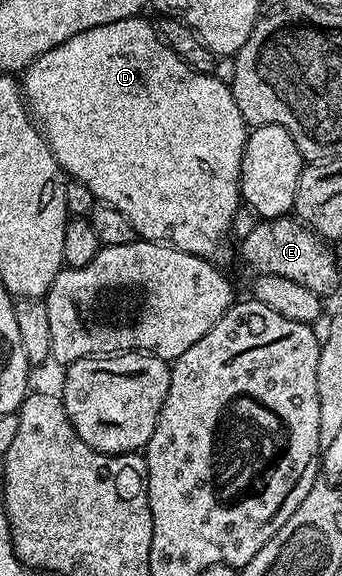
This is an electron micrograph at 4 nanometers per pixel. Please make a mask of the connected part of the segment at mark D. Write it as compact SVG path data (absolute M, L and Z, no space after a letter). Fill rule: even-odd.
M136 16L113 20L113 24L101 24L101 28L77 32L77 36L69 36L65 44L57 44L57 48L49 48L49 52L37 55L30 66L22 71L21 89L28 111L37 119L43 137L68 179L85 184L85 188L89 188L89 192L93 192L102 205L125 212L129 224L133 224L136 235L142 241L156 242L216 264L222 263L223 253L227 250L223 237L228 237L233 216L241 205L239 173L249 133L247 121L241 116L241 108L237 108L237 100L233 100L231 95L230 85L222 83L214 74L202 74L189 68L189 64L185 64L185 60L181 60L181 56L177 56L177 52L173 52L173 48L163 41L154 21L146 22L143 16Z

